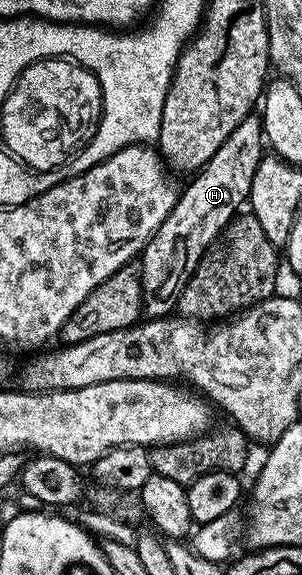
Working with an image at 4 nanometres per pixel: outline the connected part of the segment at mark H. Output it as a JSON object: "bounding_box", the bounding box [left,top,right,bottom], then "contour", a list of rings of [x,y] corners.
{"bounding_box":[139,113,267,319],"contour":[[[257,113],[248,115],[246,119],[239,121],[239,125],[235,125],[235,133],[231,133],[231,137],[227,137],[227,141],[223,141],[223,145],[215,149],[215,157],[211,157],[211,161],[207,161],[190,178],[193,180],[186,187],[184,184],[175,209],[171,209],[167,221],[159,225],[152,241],[139,256],[146,316],[163,319],[177,311],[177,302],[187,281],[202,259],[210,254],[214,244],[222,238],[225,228],[246,206],[255,169],[259,169],[266,151],[267,140],[261,125],[261,116]]]}

